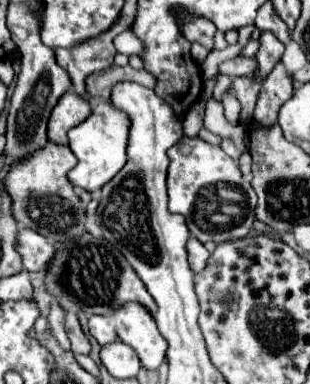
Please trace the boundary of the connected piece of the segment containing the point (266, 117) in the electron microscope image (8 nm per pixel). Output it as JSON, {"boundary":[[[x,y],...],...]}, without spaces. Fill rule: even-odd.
{"boundary":[[[282,61],[276,63],[276,67],[270,71],[270,75],[264,79],[258,103],[254,109],[254,119],[260,121],[260,125],[270,127],[278,119],[280,107],[294,95],[292,77],[288,75]]]}

